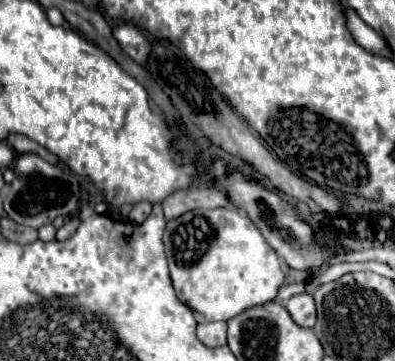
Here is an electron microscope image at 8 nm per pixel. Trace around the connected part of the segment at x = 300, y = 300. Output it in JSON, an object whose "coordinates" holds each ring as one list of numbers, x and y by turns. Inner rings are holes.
{"coordinates":[[301,292,301,294,291,296,287,300,285,308,299,326,305,326,305,328,315,326,315,302,309,292]]}

